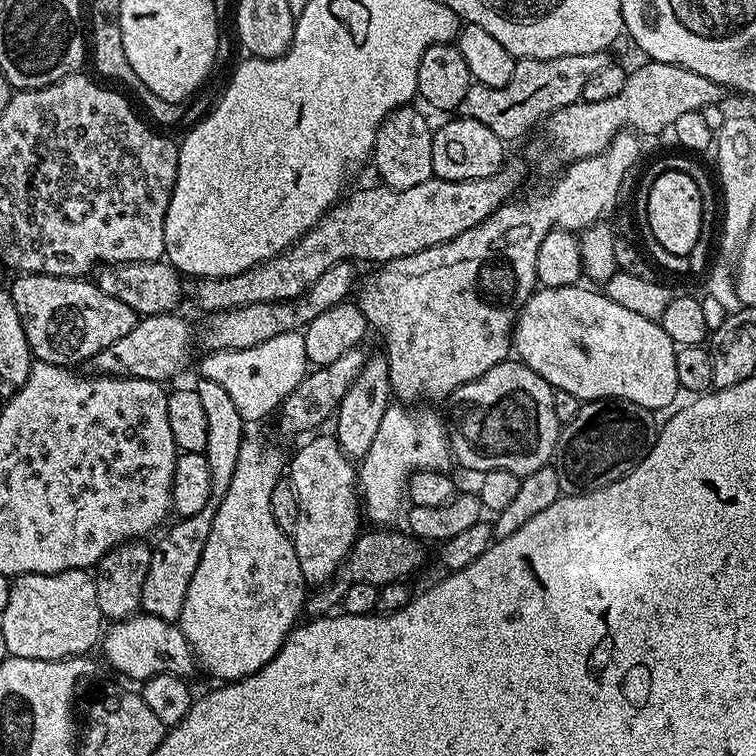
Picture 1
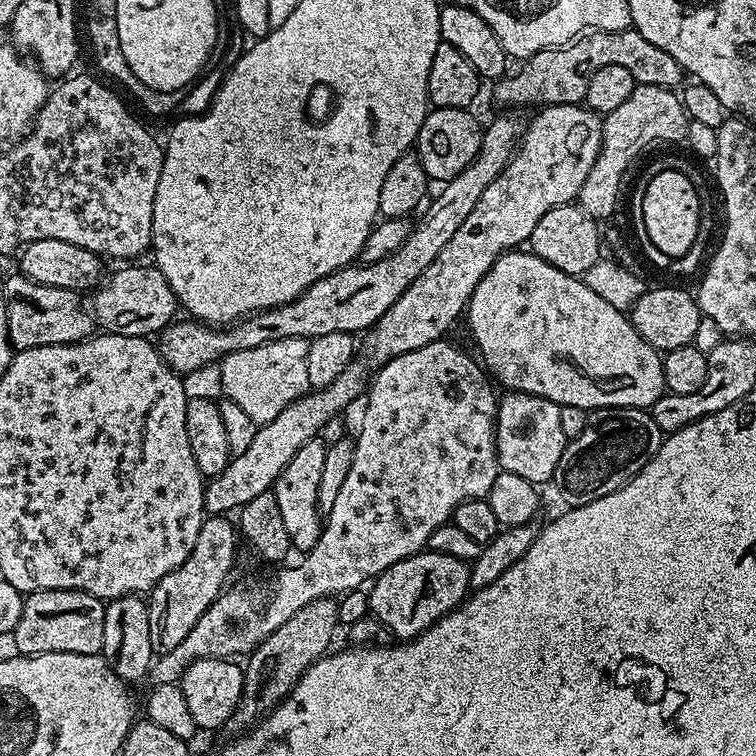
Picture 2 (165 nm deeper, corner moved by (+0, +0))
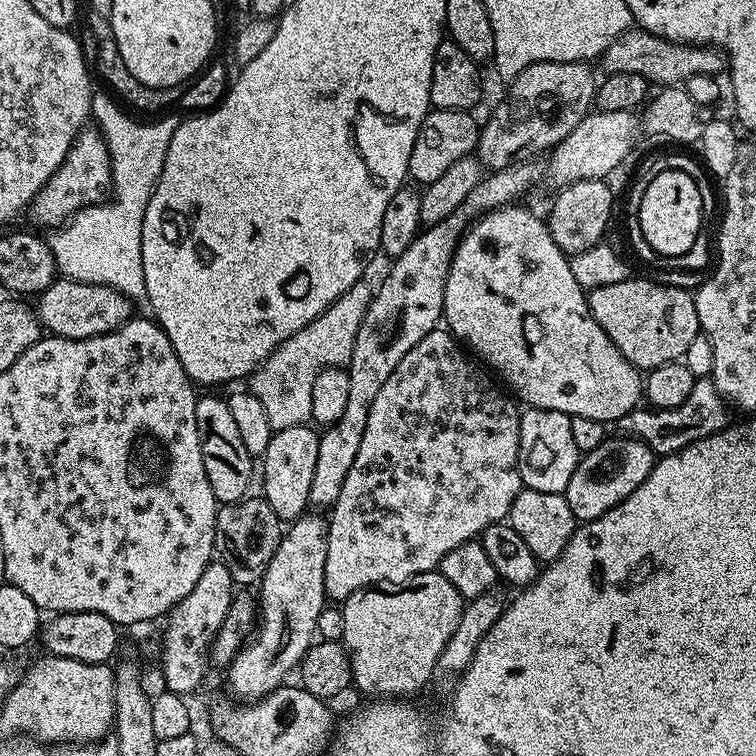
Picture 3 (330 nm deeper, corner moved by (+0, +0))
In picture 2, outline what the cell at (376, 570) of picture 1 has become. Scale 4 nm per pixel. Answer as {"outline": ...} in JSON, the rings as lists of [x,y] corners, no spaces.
{"outline":[[[333,597],[307,603],[248,654],[243,665],[243,693],[239,706],[224,723],[224,734],[228,733],[226,735],[234,738],[247,732],[292,691],[300,676],[313,662],[331,649],[334,632],[340,624],[337,606],[338,602]]]}

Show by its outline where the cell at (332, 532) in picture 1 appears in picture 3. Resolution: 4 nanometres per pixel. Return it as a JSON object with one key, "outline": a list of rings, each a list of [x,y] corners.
{"outline":[[[299,424],[273,431],[270,446],[262,458],[264,492],[262,498],[272,507],[282,522],[291,522],[309,511],[310,486],[314,482],[314,466],[318,466],[320,432],[308,424]]]}

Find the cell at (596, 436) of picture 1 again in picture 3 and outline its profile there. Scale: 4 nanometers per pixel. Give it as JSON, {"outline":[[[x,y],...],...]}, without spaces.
{"outline":[[[616,434],[616,437],[605,438],[600,446],[594,450],[583,453],[580,461],[576,463],[574,474],[570,474],[570,482],[562,495],[570,506],[574,518],[578,522],[602,518],[606,510],[618,506],[650,474],[650,470],[656,465],[658,457],[650,450],[650,446],[641,444],[635,438],[625,438]]]}

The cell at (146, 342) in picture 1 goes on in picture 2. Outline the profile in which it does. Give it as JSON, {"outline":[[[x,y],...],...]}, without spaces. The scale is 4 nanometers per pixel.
{"outline":[[[508,110],[497,120],[492,120],[483,129],[480,137],[480,152],[453,180],[447,181],[444,188],[436,196],[428,217],[421,224],[413,227],[410,238],[402,246],[382,262],[373,264],[357,263],[355,266],[339,268],[326,278],[318,278],[306,289],[301,296],[286,302],[282,306],[268,308],[264,312],[254,312],[250,316],[237,320],[227,326],[202,324],[191,318],[180,318],[168,325],[158,336],[160,357],[171,366],[177,374],[196,372],[207,364],[215,365],[225,356],[238,350],[254,350],[254,346],[266,346],[266,342],[282,342],[282,338],[302,338],[313,340],[322,334],[338,334],[350,332],[353,334],[367,333],[374,327],[378,318],[402,298],[402,294],[438,258],[438,253],[450,237],[458,231],[458,226],[466,222],[470,210],[474,210],[478,198],[486,191],[486,186],[494,182],[506,170],[512,156],[524,139],[526,120],[523,115]]]}

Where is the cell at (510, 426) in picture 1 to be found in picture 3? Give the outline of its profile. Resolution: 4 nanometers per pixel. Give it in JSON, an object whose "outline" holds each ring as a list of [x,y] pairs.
{"outline":[[[525,407],[520,413],[520,445],[518,446],[518,466],[520,467],[520,482],[523,487],[542,490],[546,494],[564,493],[570,482],[570,474],[574,474],[576,463],[580,461],[581,453],[574,446],[574,437],[570,431],[571,416],[558,410]]]}

